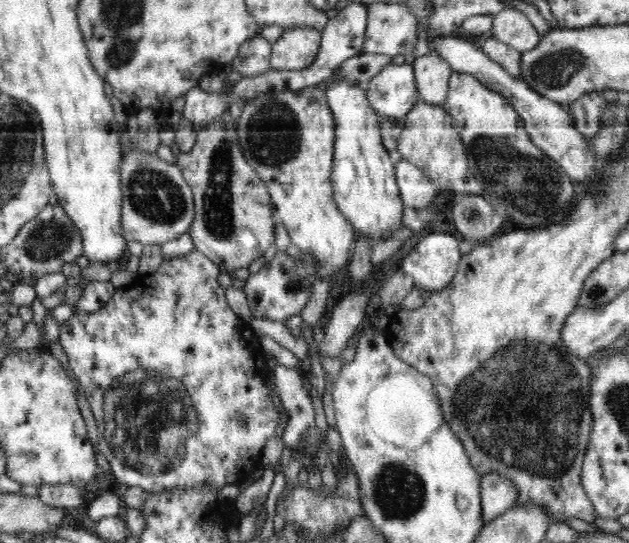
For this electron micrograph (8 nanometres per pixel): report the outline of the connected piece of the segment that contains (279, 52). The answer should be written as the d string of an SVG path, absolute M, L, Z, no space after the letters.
M286 27L276 42L271 44L270 62L271 69L275 71L301 71L308 68L317 58L318 49L321 47L321 32L310 27Z

